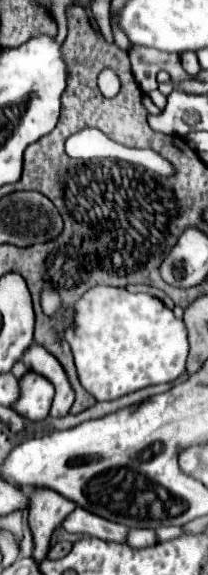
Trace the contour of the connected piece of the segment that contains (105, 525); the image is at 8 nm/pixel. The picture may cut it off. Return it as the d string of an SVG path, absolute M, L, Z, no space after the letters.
M77 507L65 521L63 527L69 533L81 533L81 535L91 535L103 541L113 541L113 543L125 543L129 535L129 527L121 523L107 521L99 515L93 515L89 511L83 511L83 507Z

